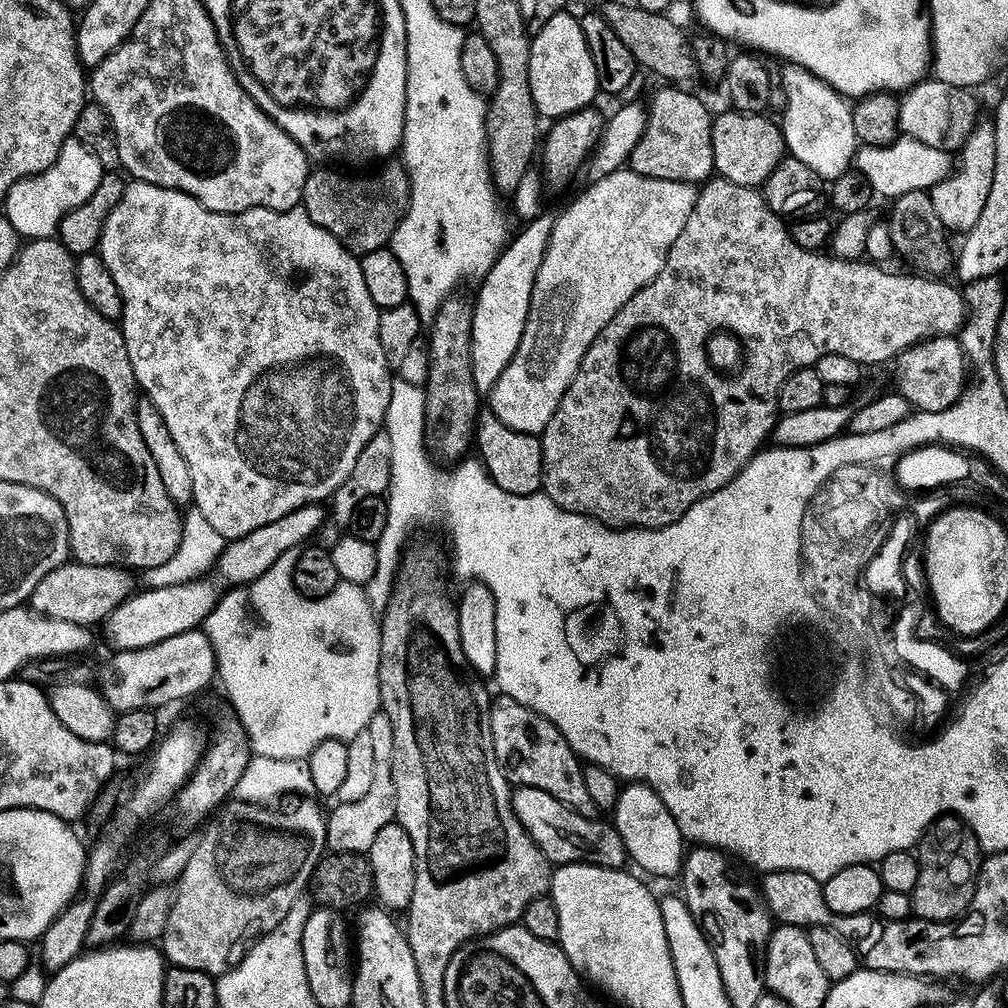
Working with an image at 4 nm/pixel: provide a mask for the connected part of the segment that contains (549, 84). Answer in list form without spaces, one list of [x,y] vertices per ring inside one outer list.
[[[565,10],[554,14],[541,28],[535,29],[530,40],[530,94],[534,98],[534,106],[541,117],[559,118],[587,108],[598,96],[598,74],[594,70],[594,58],[590,58],[590,46],[586,46],[586,34],[582,34],[579,19]]]

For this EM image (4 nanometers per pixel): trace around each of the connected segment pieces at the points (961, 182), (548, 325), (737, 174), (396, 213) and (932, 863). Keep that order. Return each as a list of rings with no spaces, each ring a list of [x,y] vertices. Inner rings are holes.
[[[979,121],[967,139],[961,145],[959,170],[953,171],[942,182],[938,182],[930,190],[934,202],[934,214],[944,223],[949,233],[959,232],[965,234],[971,230],[978,218],[981,217],[982,208],[986,205],[986,198],[991,190],[992,175],[995,172],[995,130],[991,121]]]
[[[631,170],[603,176],[587,186],[589,188],[560,217],[555,217],[546,254],[534,282],[522,342],[518,342],[514,358],[510,358],[492,386],[490,409],[502,423],[515,431],[543,433],[594,338],[598,338],[614,314],[630,302],[632,295],[642,290],[642,286],[649,284],[658,270],[662,270],[666,254],[686,224],[697,194],[693,185],[639,176]]]
[[[727,110],[712,121],[712,146],[714,148],[714,172],[721,180],[729,180],[738,186],[756,188],[770,178],[770,170],[786,154],[781,125],[767,120],[767,115],[754,112]]]
[[[403,163],[387,164],[380,166],[385,166],[385,168],[378,169],[373,176],[343,176],[342,173],[332,169],[335,167],[320,166],[317,167],[320,168],[317,172],[316,169],[309,171],[306,178],[302,201],[306,214],[318,226],[322,226],[327,232],[334,234],[334,238],[338,238],[340,245],[357,258],[370,254],[370,250],[389,247],[394,230],[408,209],[408,199],[410,198],[408,172]]]
[[[945,814],[924,831],[920,843],[915,845],[916,860],[918,861],[918,886],[911,892],[912,916],[921,920],[955,921],[969,911],[971,900],[974,898],[976,876],[980,872],[982,853],[978,838],[968,827],[968,824],[955,814]]]

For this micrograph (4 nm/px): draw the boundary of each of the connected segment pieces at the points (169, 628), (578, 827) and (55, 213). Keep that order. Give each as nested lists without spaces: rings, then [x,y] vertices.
[[[307,504],[225,545],[223,553],[214,564],[214,572],[184,583],[158,588],[149,587],[143,589],[144,592],[133,593],[111,612],[106,621],[115,647],[121,651],[142,649],[156,645],[166,638],[173,637],[174,634],[201,627],[228,588],[241,587],[257,580],[282,554],[293,551],[309,541],[306,539],[319,530],[324,520],[326,522],[326,510],[323,505]]]
[[[534,786],[513,787],[510,795],[518,822],[528,831],[549,864],[597,864],[603,868],[623,869],[629,863],[626,846],[615,823],[608,821],[607,824],[603,818],[586,818],[570,806],[558,802],[554,794],[546,794],[546,790],[538,790]]]
[[[75,138],[65,140],[62,150],[55,162],[37,176],[27,176],[10,186],[8,193],[2,198],[2,214],[14,226],[16,235],[25,241],[46,240],[55,237],[60,231],[62,218],[74,206],[82,206],[90,194],[94,194],[94,186],[104,177],[105,169]]]

